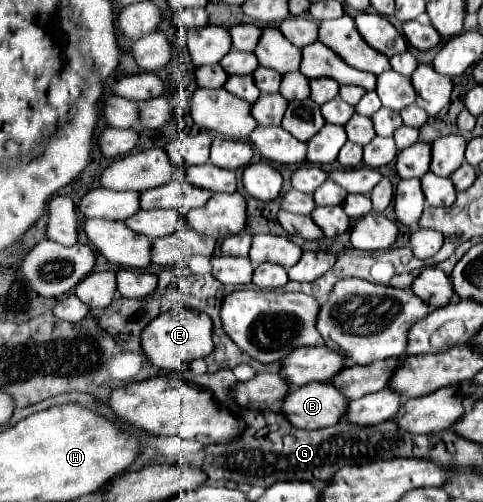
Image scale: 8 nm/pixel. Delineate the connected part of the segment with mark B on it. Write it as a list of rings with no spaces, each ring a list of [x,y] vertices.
[[[310,382],[286,394],[278,412],[296,428],[318,430],[338,424],[342,410],[346,410],[346,398],[342,398],[334,386]]]

